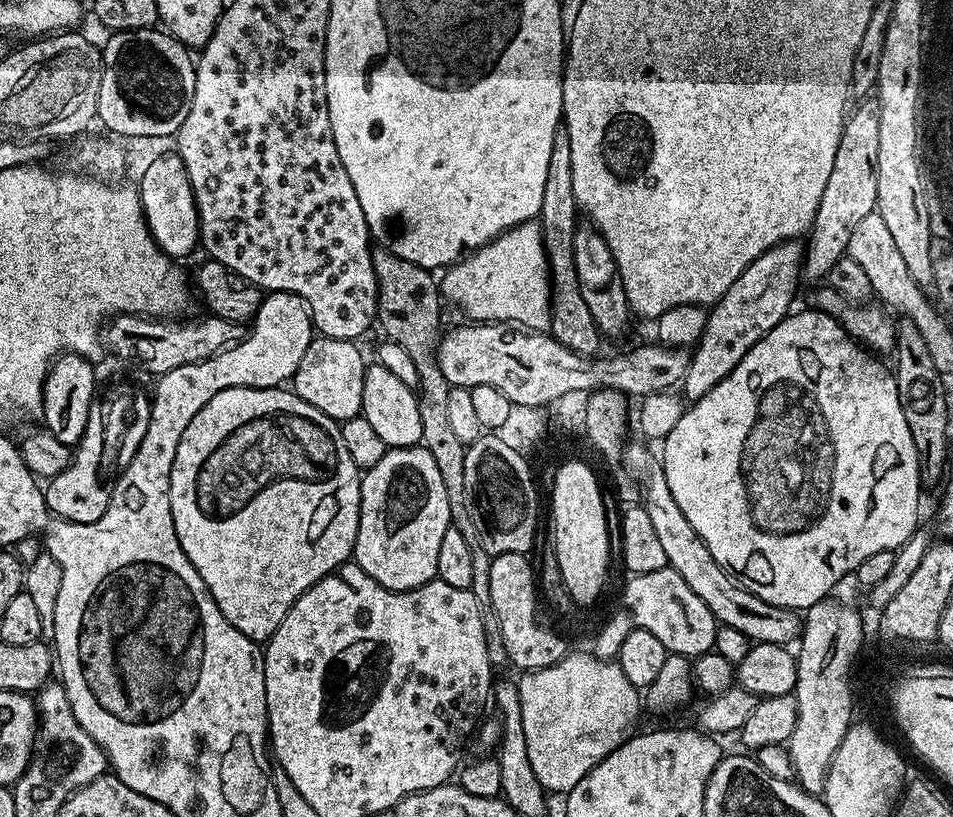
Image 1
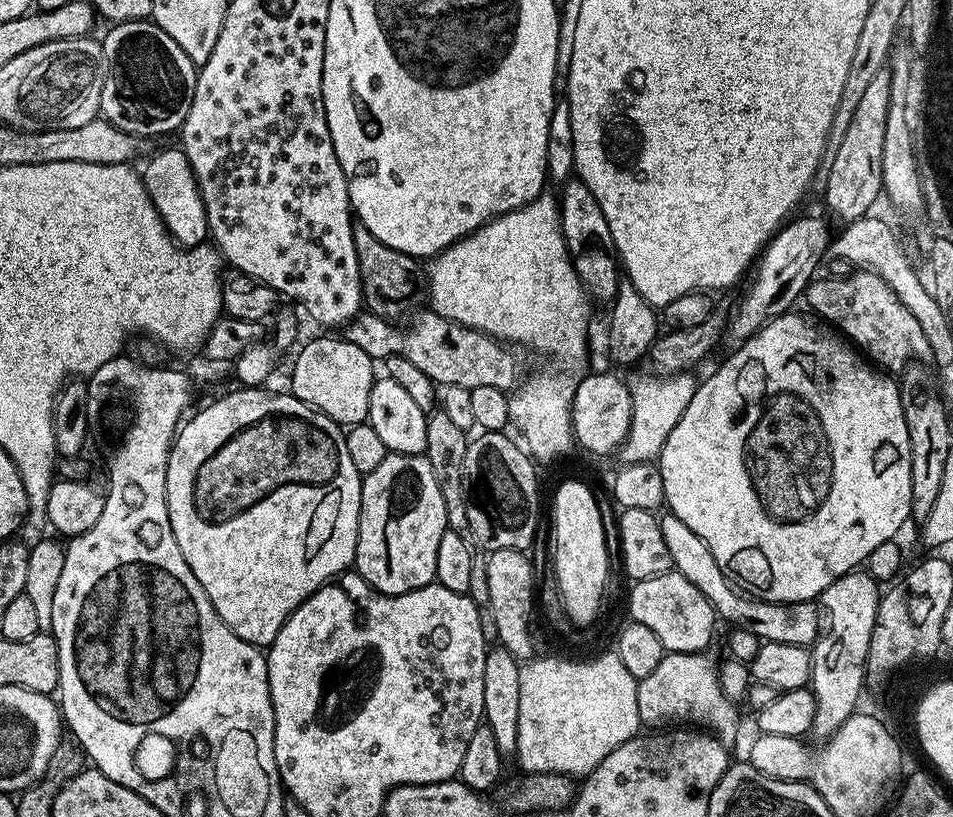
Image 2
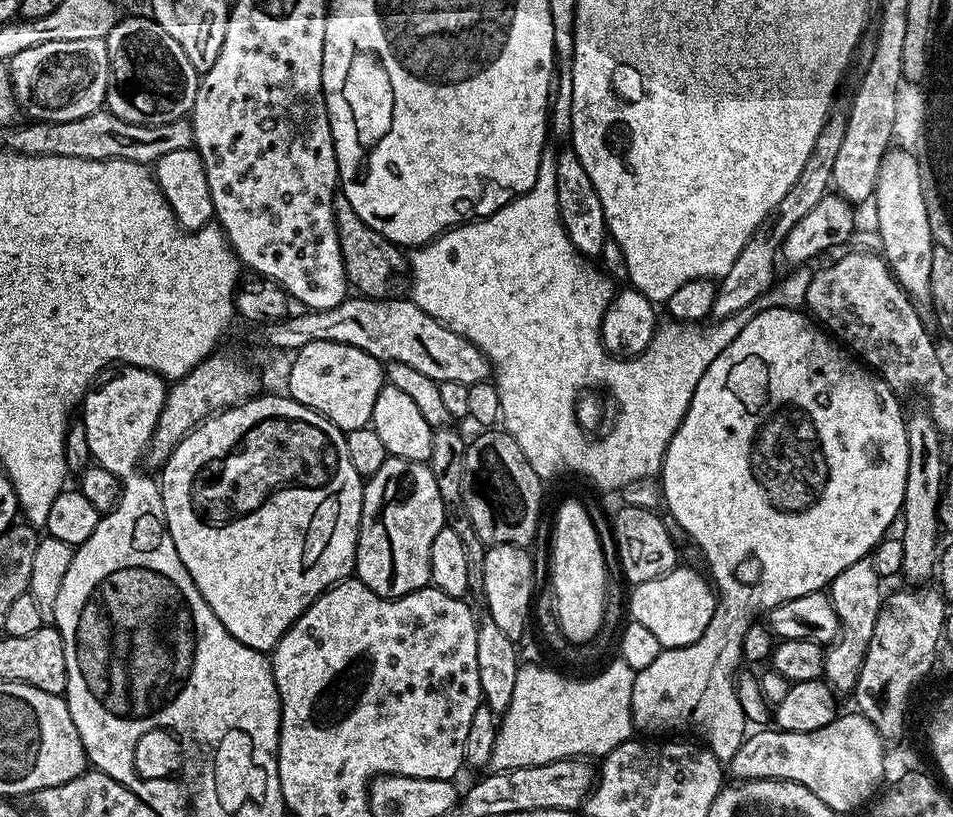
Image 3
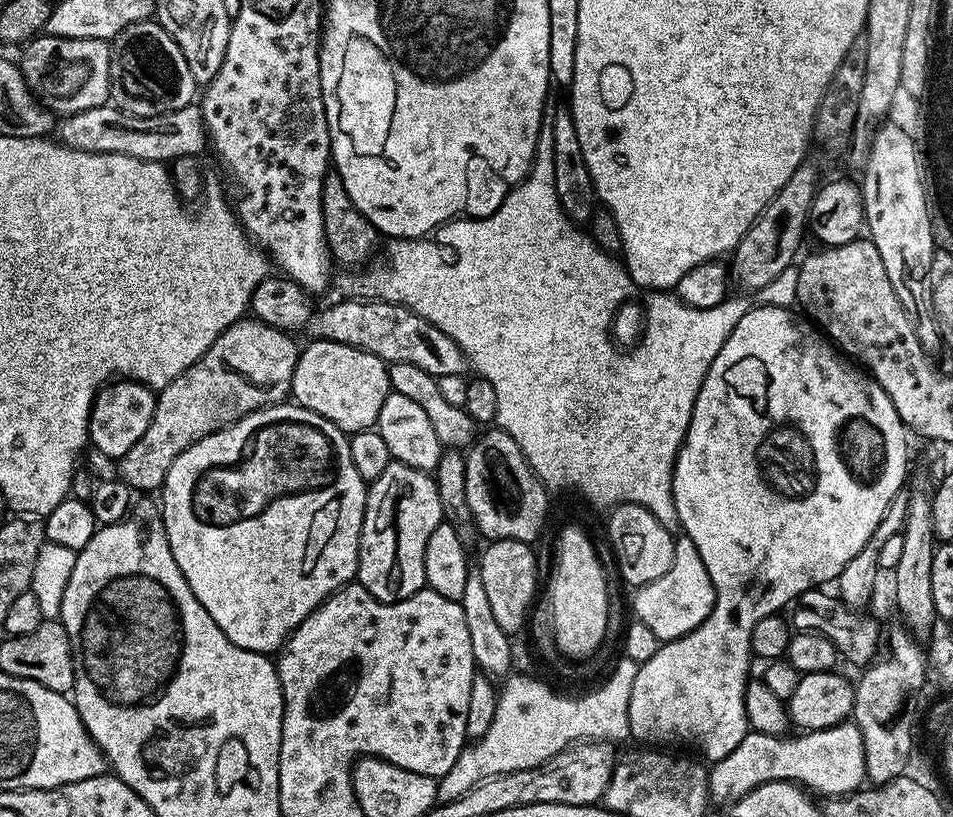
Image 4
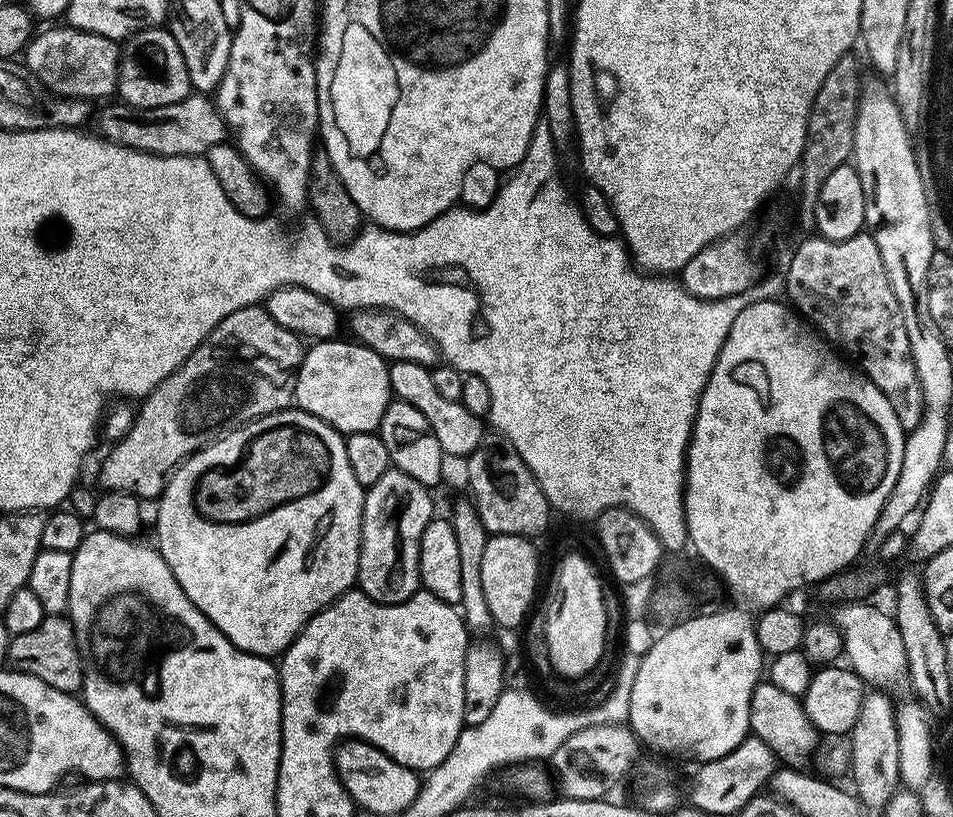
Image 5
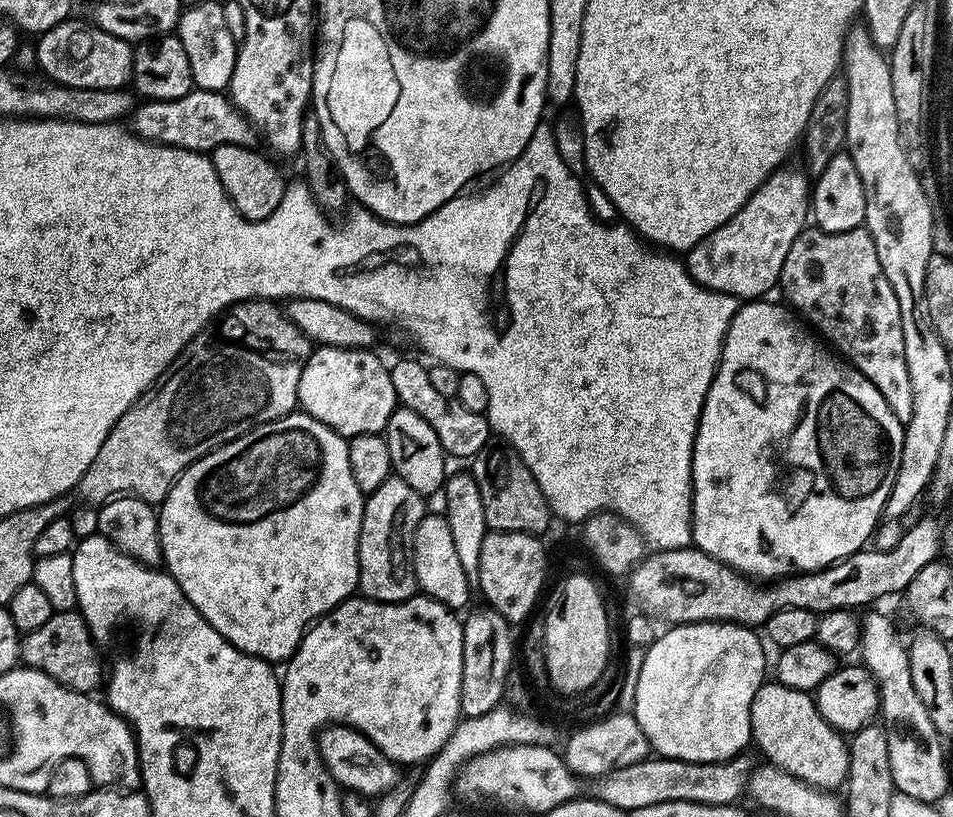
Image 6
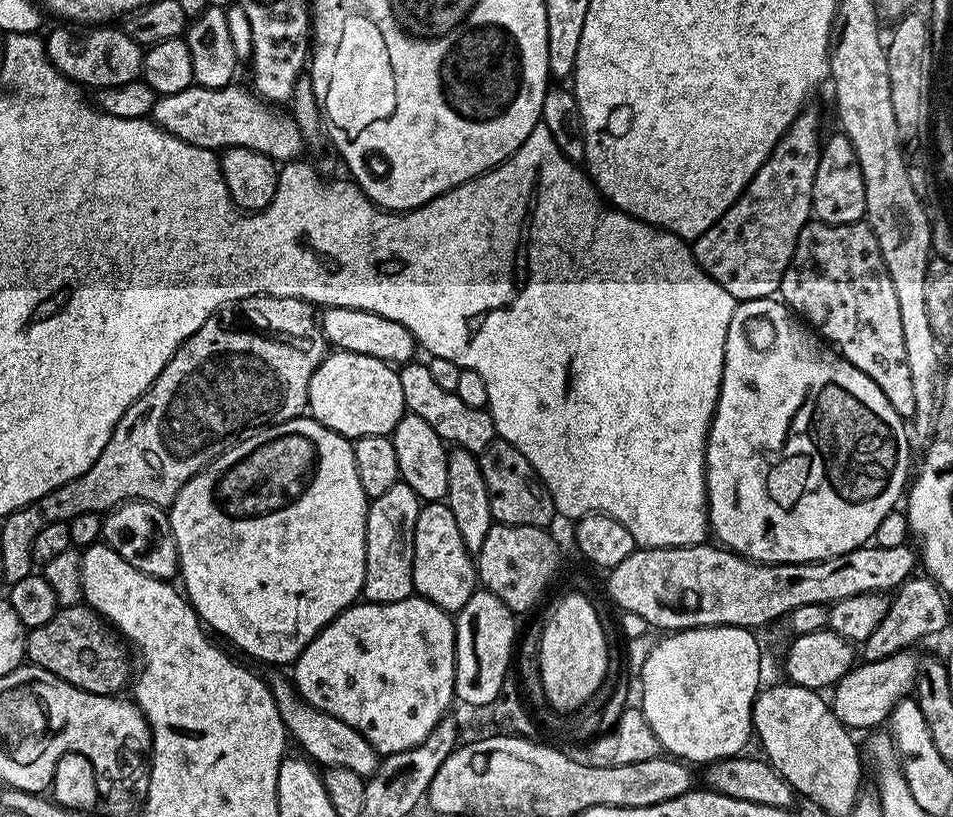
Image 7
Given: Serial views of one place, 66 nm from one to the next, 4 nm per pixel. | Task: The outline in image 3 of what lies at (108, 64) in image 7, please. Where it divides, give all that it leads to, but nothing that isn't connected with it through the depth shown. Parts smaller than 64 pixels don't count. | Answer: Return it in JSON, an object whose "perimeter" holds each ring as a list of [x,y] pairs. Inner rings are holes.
{"perimeter":[[[86,38],[83,42],[42,42],[42,46],[30,46],[10,61],[12,89],[19,111],[29,121],[70,122],[74,118],[86,118],[86,114],[99,112],[108,99],[108,42],[107,39]]]}

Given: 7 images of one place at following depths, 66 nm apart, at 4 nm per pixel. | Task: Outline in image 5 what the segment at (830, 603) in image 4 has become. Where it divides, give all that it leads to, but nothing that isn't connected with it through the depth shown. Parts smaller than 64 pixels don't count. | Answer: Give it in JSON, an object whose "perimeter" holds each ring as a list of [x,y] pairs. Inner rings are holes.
{"perimeter":[[[840,602],[835,605],[836,613],[830,616],[844,639],[843,659],[847,667],[856,672],[865,685],[878,690],[893,690],[905,687],[908,675],[906,646],[902,646],[902,634],[891,611],[883,612],[868,602]]]}

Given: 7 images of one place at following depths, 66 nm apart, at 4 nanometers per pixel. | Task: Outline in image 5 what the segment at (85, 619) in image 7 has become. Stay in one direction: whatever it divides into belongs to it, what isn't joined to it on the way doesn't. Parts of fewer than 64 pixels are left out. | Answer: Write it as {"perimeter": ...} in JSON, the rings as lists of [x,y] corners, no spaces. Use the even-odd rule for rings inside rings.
{"perimeter":[[[64,614],[45,615],[42,626],[11,637],[8,642],[7,663],[15,671],[25,672],[54,686],[54,690],[76,694],[84,687],[84,664],[80,660],[72,622]]]}

